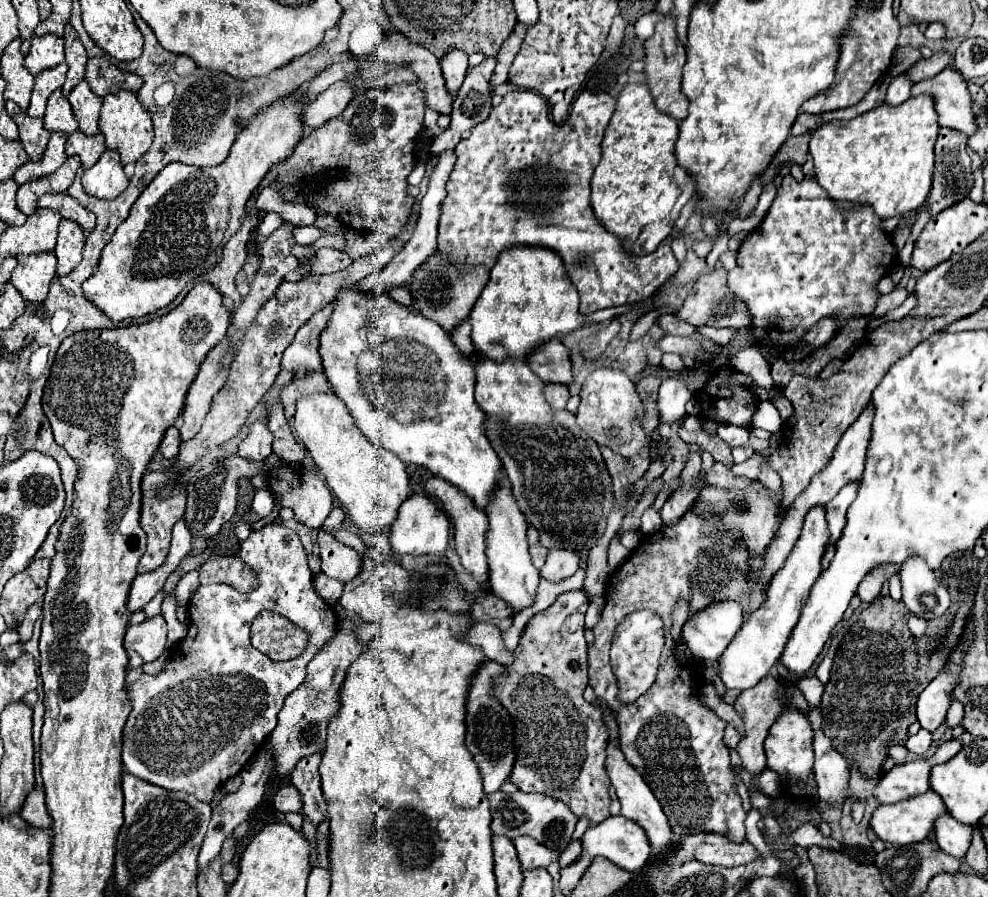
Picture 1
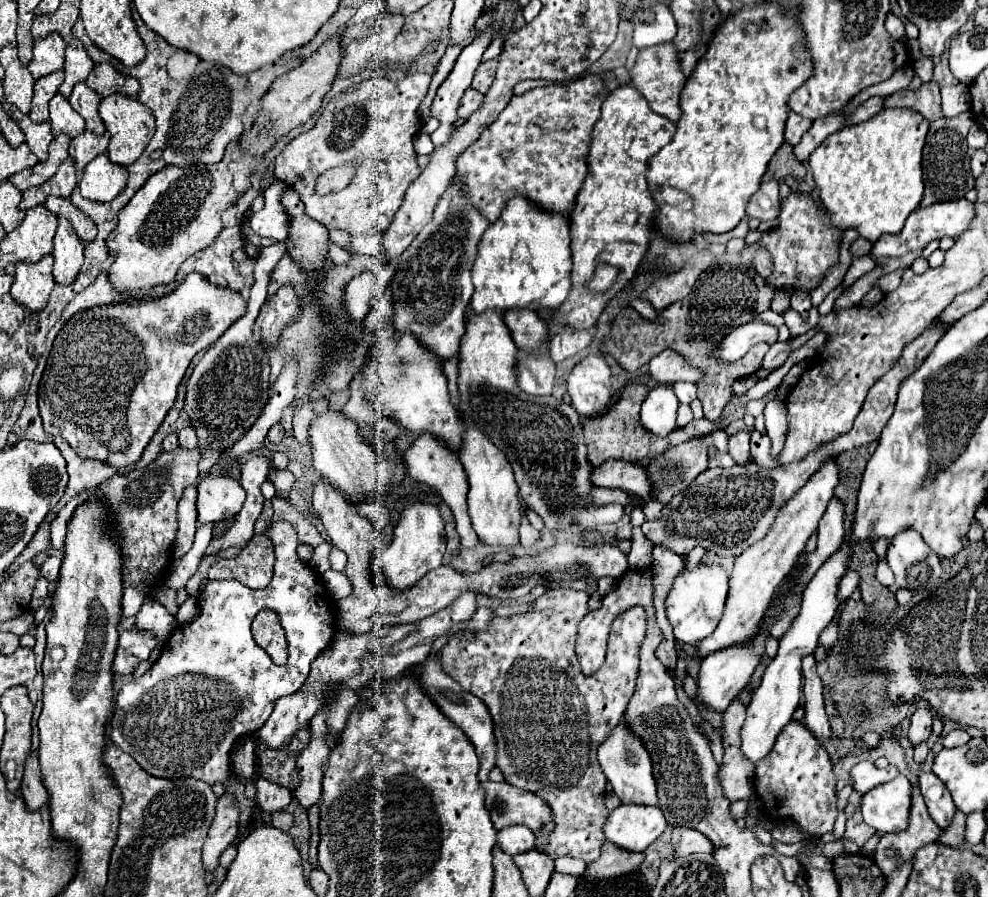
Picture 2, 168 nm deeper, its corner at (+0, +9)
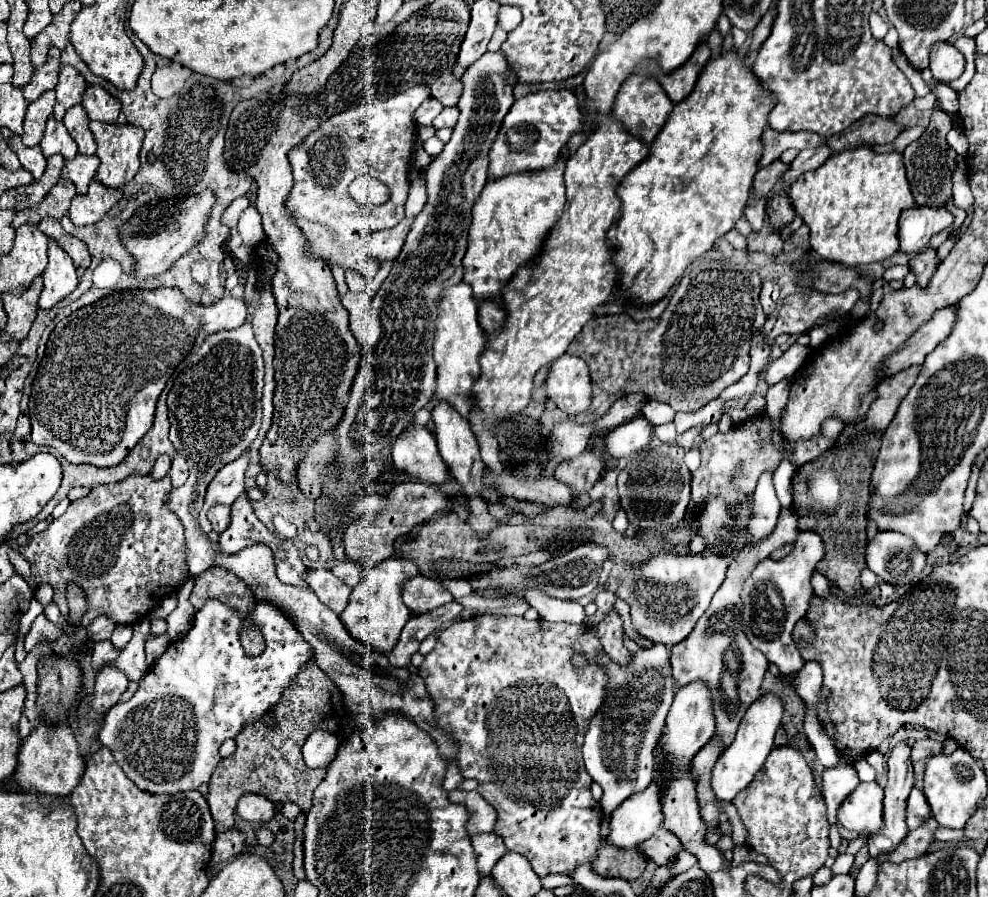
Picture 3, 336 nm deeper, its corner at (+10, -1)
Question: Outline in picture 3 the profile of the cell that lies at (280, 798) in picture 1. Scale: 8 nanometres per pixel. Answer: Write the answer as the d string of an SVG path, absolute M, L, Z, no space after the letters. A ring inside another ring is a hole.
M245 795L237 803L237 813L245 821L269 821L275 813L275 807L261 795Z

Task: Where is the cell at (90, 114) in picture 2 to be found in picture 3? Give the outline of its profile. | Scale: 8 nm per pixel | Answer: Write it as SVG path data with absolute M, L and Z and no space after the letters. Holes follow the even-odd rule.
M75 105L65 113L63 125L67 127L69 135L75 139L79 145L81 155L95 155L95 139L89 129L89 117L81 105Z

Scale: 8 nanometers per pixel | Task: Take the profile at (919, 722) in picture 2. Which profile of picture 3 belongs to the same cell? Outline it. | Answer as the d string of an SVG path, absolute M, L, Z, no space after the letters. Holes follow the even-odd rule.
M899 743L893 747L893 751L889 753L887 759L887 785L885 785L885 797L883 797L883 827L875 833L869 835L869 855L877 857L879 853L891 853L899 843L901 837L905 837L905 833L909 831L905 827L905 801L909 797L909 791L913 789L913 763L909 759L909 745L907 743Z

